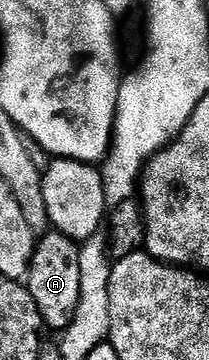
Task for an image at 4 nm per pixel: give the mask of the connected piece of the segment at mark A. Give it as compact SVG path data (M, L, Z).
M57 231L45 232L35 242L30 269L26 276L26 286L32 295L34 306L38 309L43 324L56 333L63 332L74 318L79 306L80 263L77 242L68 239Z

